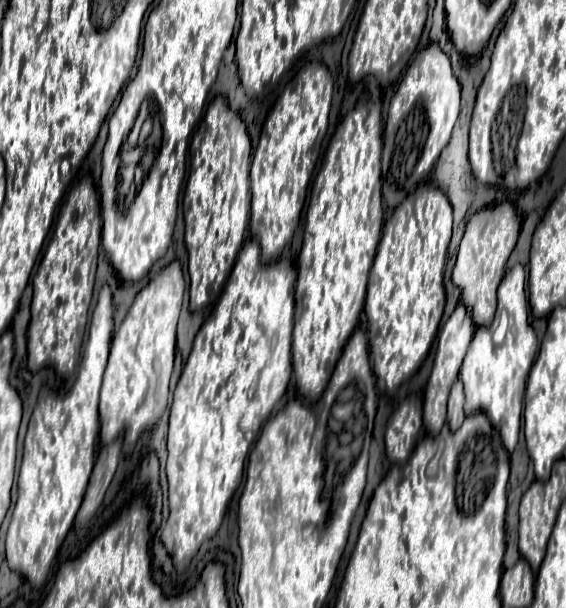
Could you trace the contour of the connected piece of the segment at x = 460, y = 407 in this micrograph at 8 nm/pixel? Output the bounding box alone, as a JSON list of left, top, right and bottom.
[448,380,466,432]

